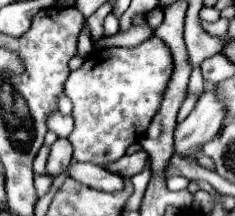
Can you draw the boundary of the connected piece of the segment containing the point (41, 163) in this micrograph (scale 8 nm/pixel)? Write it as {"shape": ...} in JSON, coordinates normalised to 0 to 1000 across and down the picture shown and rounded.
{"shape":[[[179,676],[153,741],[145,741],[145,796],[170,815],[196,815],[196,731],[204,731],[204,676]]]}

